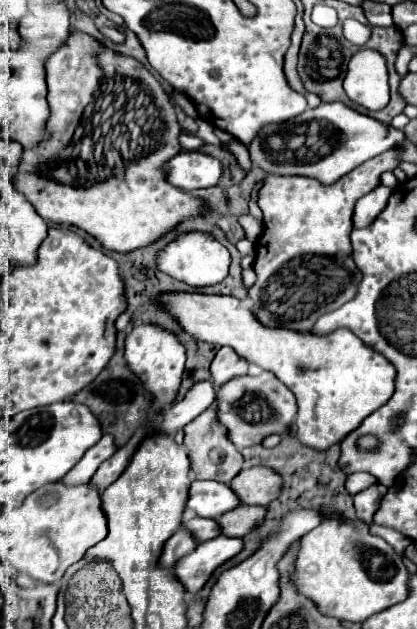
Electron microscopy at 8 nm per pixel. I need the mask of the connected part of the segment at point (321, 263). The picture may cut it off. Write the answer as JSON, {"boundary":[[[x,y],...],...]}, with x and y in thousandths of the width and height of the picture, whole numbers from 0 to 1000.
{"boundary":[[[930,238],[830,280],[820,280],[811,289],[777,296],[763,293],[753,283],[734,280],[667,280],[643,277],[624,305],[619,305],[619,328],[633,340],[633,369],[614,382],[614,448],[604,458],[595,458],[595,486],[614,509],[638,521],[691,521],[710,528],[734,528],[753,518],[753,512],[806,490],[815,490],[825,480],[849,474],[854,455],[863,448],[863,429],[854,429],[854,420],[844,417],[844,394],[839,394],[839,369],[844,369],[844,337],[859,315],[882,308],[911,293],[911,277],[926,270],[945,270],[954,264],[950,238]]]}

